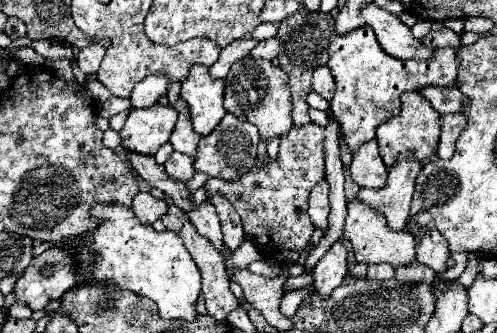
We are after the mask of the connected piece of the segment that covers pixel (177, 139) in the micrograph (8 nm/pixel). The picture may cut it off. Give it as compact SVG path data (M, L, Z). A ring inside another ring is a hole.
M177 100L173 104L173 108L179 112L179 118L177 118L177 126L169 138L169 142L173 144L173 148L177 152L185 152L187 156L195 156L195 150L197 150L197 144L201 140L201 134L197 134L191 126L191 118L189 118L189 108L185 104L185 100Z

